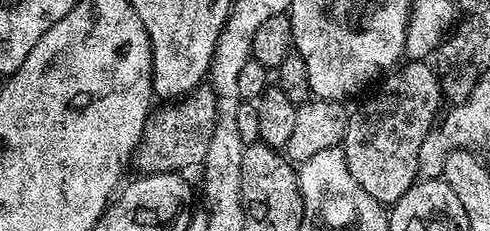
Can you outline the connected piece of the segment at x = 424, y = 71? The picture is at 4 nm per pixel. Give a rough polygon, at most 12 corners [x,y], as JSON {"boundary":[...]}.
{"boundary":[[409,60],[350,113],[340,144],[383,204],[418,181],[441,79]]}

